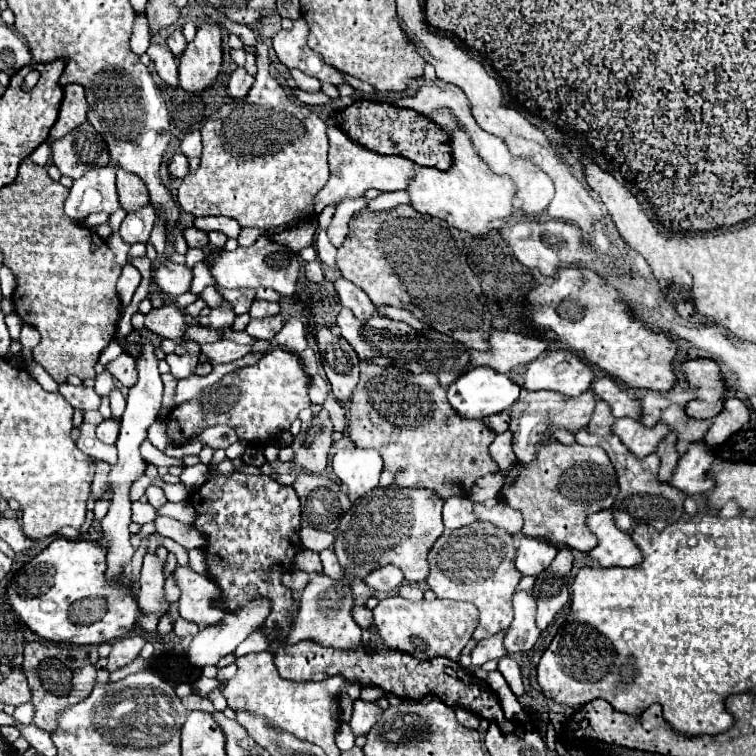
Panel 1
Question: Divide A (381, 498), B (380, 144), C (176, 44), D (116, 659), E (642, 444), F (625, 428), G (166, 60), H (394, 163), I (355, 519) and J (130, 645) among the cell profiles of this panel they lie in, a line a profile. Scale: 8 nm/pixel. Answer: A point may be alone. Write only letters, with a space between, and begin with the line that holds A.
A I
B
C
D J
E F
G
H

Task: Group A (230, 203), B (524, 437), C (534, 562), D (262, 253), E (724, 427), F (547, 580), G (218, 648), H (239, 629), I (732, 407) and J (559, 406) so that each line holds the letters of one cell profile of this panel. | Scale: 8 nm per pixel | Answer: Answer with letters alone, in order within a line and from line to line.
A
B J
C
D
E I
F
G H

